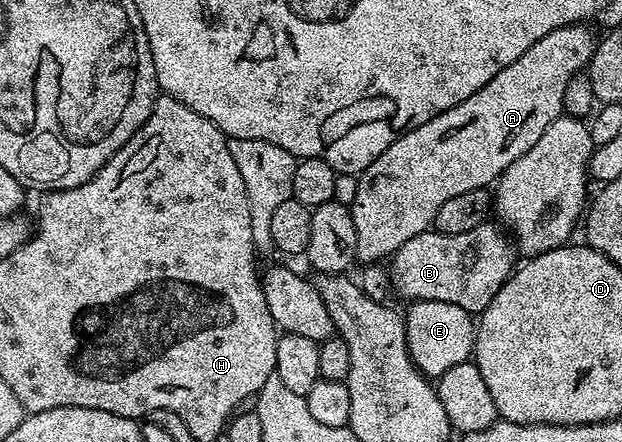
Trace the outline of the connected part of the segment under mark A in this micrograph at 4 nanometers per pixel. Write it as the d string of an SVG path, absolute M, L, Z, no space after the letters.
M587 25L562 27L541 37L541 41L537 41L537 45L529 45L513 65L505 65L493 81L481 85L473 97L465 97L461 105L453 105L453 109L445 109L445 113L425 121L425 125L406 131L393 141L393 145L389 145L389 149L385 149L385 153L381 153L381 157L377 157L377 161L359 172L356 197L349 210L357 233L355 257L360 264L378 264L401 249L409 237L432 230L437 209L441 209L449 197L469 193L469 189L490 188L501 172L517 161L517 157L529 153L529 149L537 145L541 133L545 133L545 129L564 114L563 102L567 99L571 78L578 71L580 74L591 60L597 39L591 36L590 29Z

